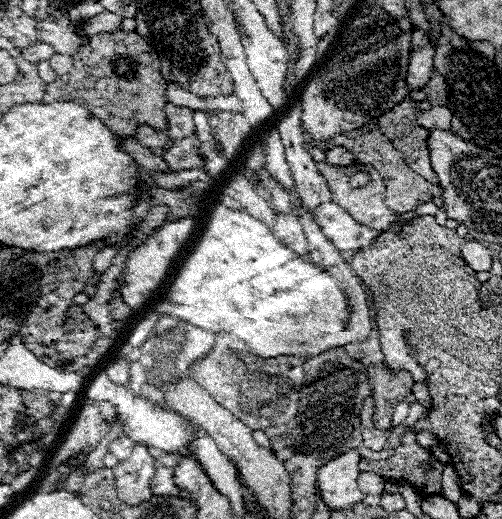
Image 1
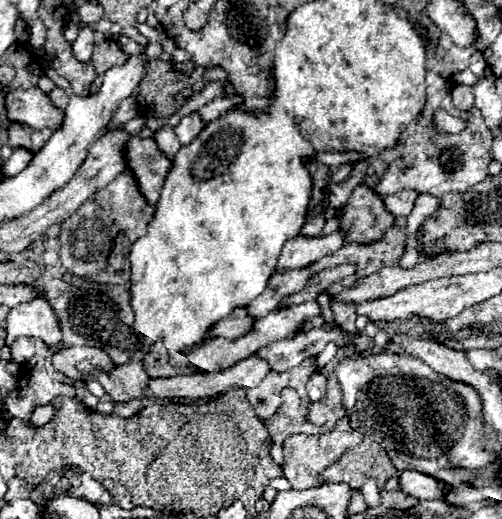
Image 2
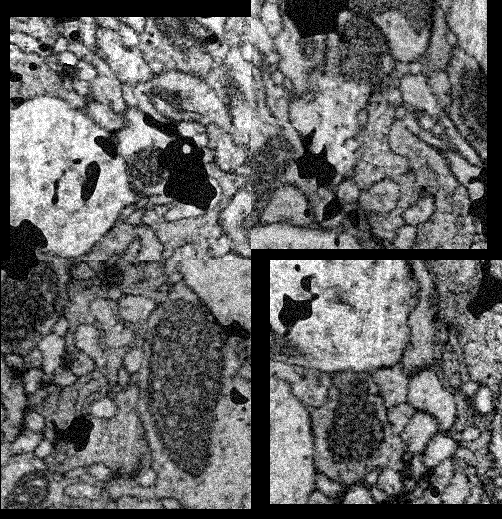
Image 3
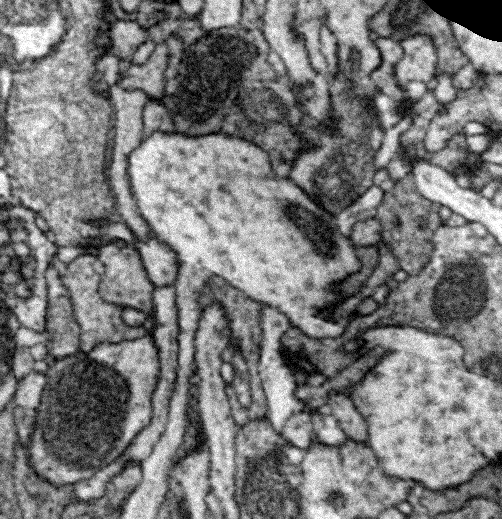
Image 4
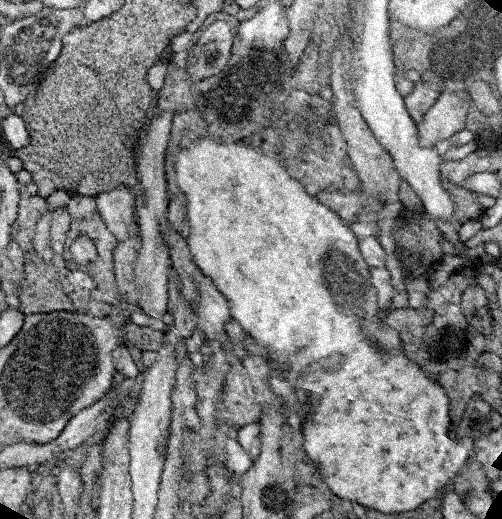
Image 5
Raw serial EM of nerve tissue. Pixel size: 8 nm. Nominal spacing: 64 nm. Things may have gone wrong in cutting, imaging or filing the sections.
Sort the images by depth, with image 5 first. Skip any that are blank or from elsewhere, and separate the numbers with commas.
5, 2, 1, 4, 3

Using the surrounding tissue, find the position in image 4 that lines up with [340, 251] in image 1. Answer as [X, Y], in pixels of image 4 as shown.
[121, 221]

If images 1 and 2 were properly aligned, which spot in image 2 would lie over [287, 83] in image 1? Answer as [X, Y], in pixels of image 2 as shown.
[420, 312]

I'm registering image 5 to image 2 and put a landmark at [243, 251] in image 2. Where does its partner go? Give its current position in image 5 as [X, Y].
[238, 261]

